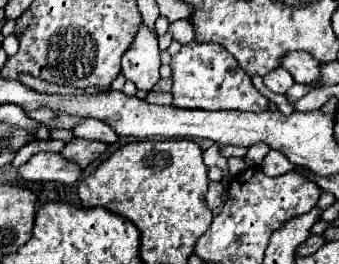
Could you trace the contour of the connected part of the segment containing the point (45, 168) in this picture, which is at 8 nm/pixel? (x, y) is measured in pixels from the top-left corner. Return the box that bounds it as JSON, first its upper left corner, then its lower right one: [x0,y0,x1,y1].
[17,152,81,184]

